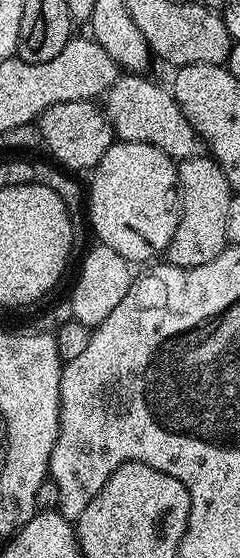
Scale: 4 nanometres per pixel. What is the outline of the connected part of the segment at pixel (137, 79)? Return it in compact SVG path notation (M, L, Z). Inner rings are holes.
M126 72L119 77L104 95L104 113L115 135L123 142L152 144L175 160L192 158L199 153L198 134L192 124L188 124L173 93L167 87L165 90L164 87L149 82L142 74Z

